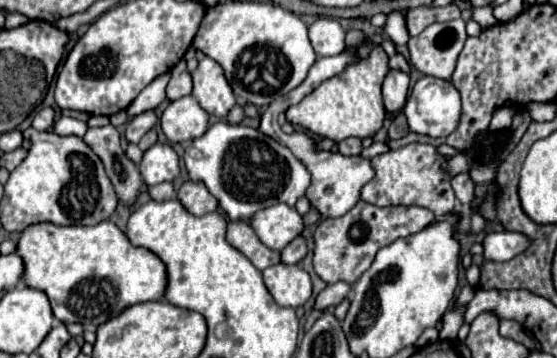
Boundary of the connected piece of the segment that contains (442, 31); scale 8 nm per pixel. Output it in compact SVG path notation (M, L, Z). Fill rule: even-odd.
M463 19L433 23L423 33L409 39L409 63L425 75L451 79L465 39L467 33Z

